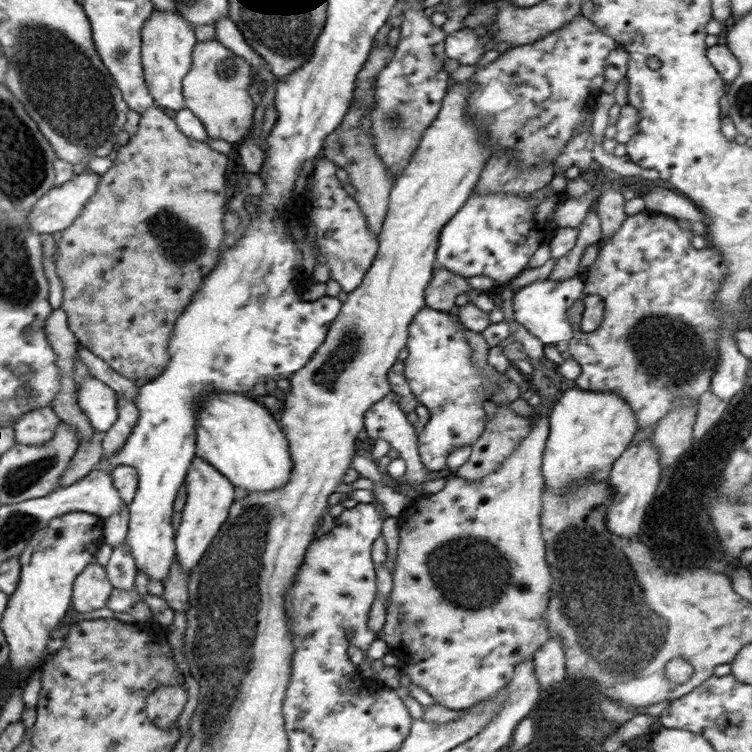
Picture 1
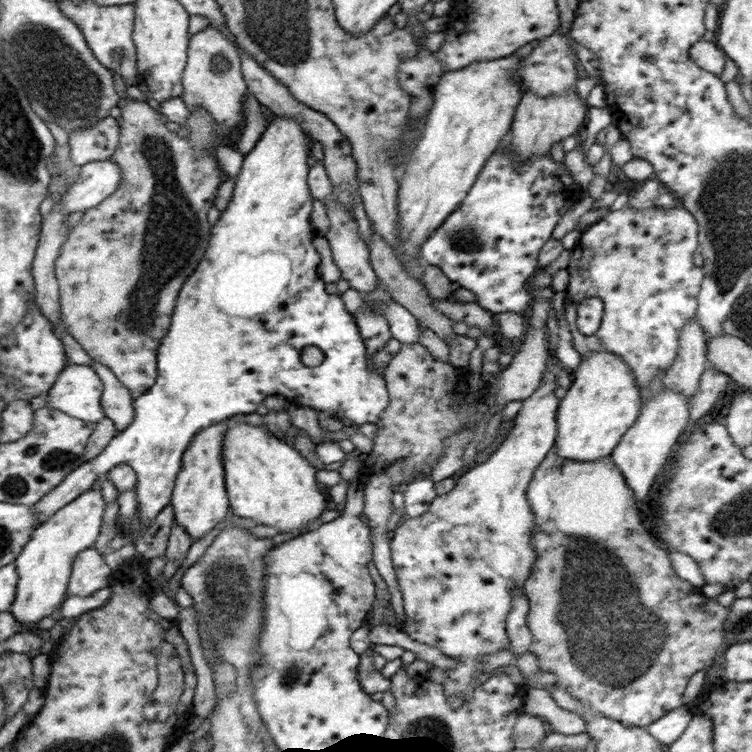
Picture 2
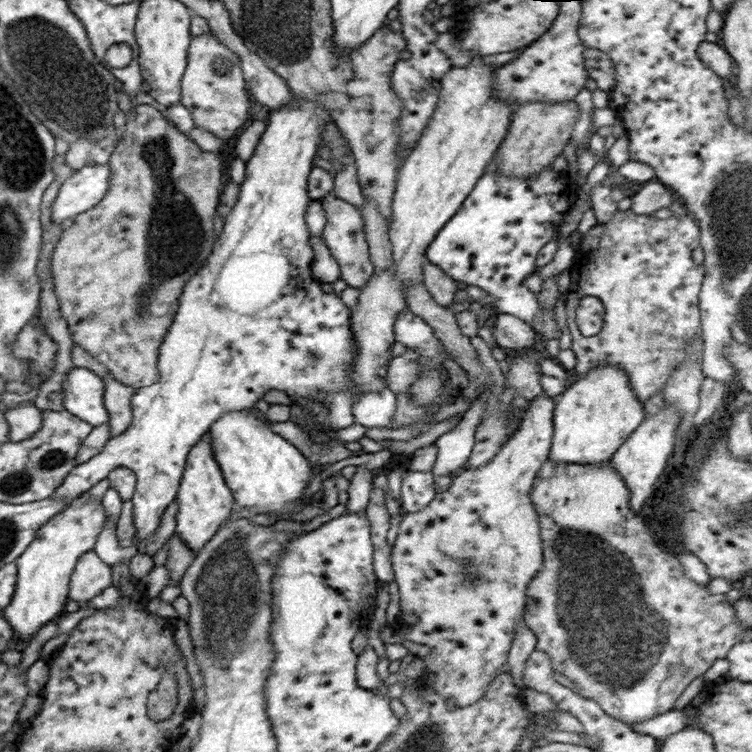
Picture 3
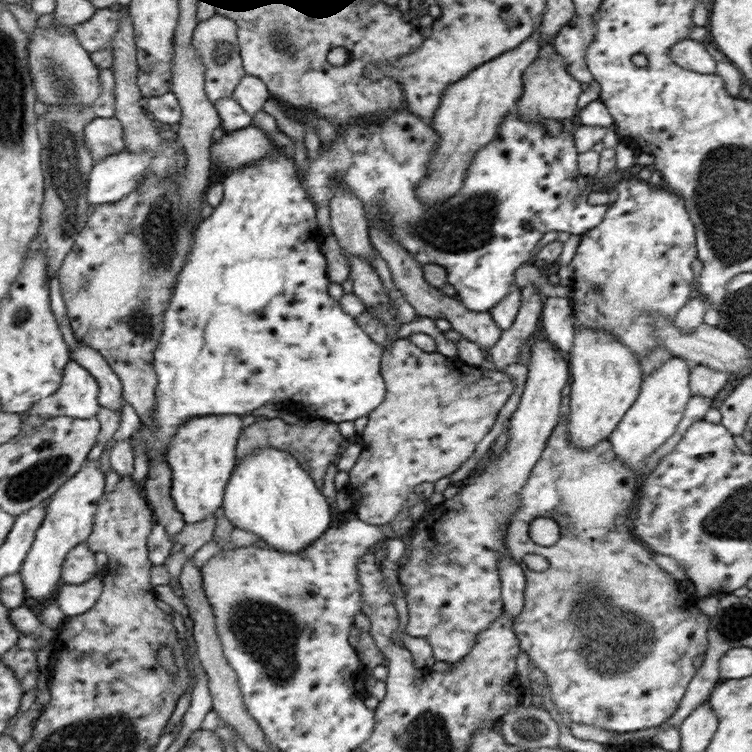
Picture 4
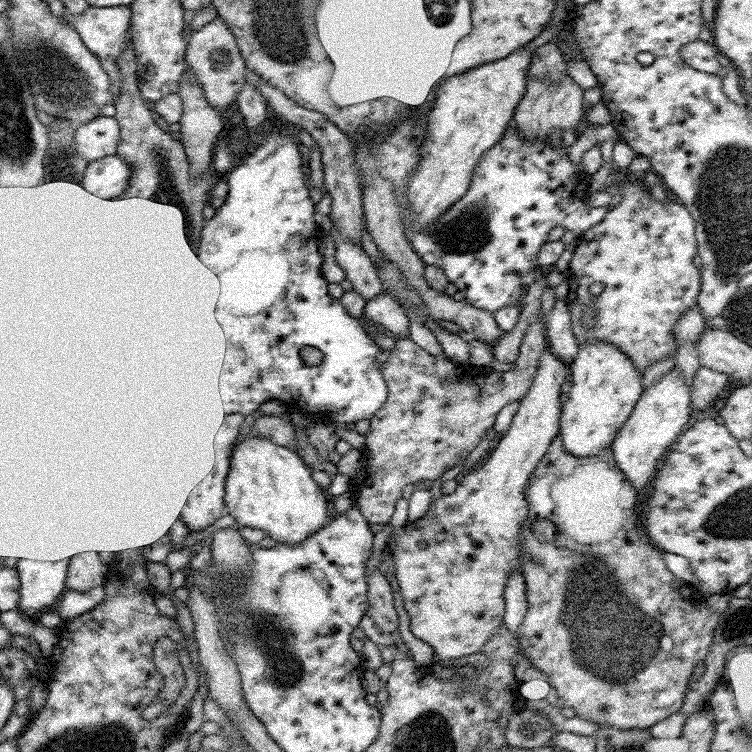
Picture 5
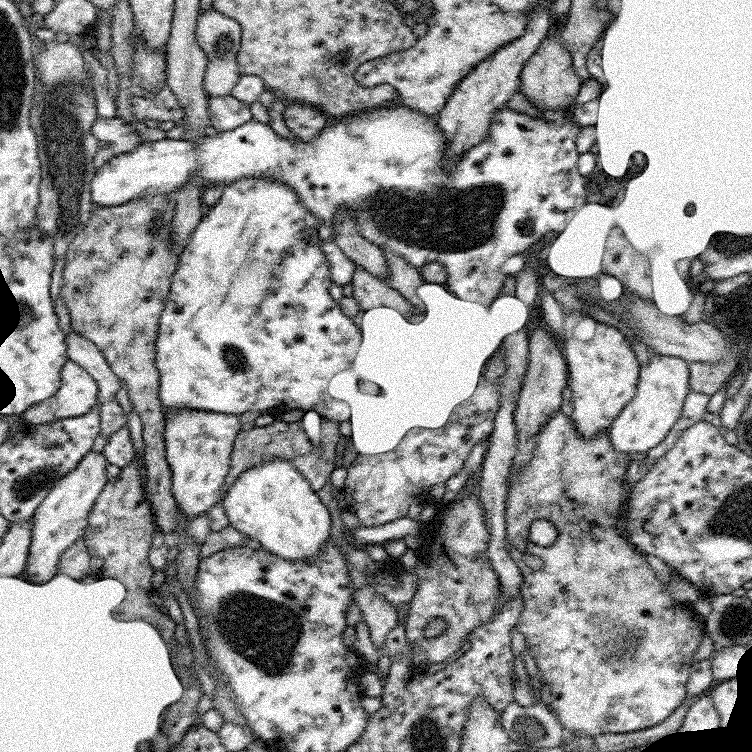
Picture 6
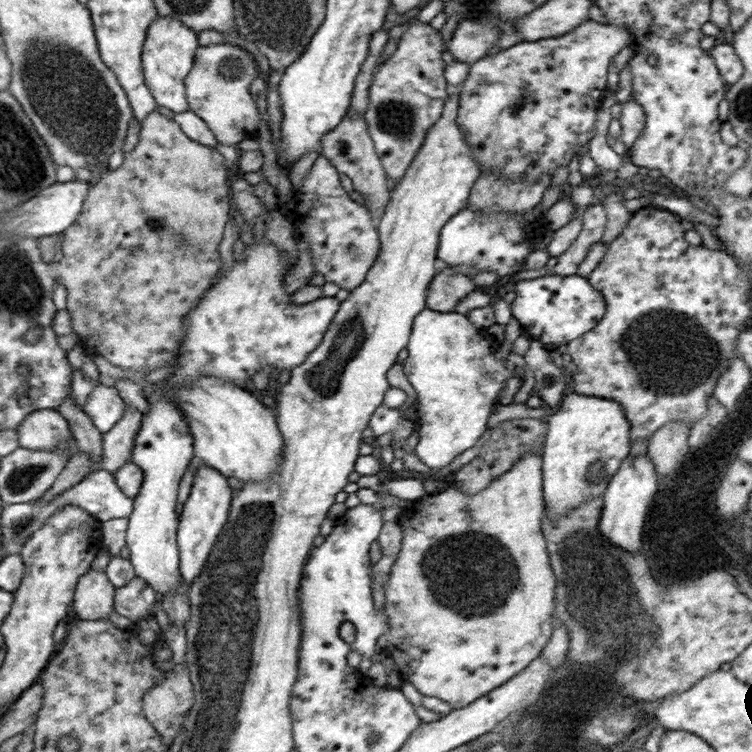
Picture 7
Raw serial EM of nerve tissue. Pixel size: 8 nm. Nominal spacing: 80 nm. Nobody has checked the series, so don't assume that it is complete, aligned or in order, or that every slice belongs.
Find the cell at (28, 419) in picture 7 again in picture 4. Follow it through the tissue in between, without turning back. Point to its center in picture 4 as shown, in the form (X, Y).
(3, 427)

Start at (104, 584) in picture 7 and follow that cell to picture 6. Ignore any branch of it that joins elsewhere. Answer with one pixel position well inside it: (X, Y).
(74, 564)

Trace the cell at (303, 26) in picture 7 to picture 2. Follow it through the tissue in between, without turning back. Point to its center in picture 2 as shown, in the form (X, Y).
(279, 6)

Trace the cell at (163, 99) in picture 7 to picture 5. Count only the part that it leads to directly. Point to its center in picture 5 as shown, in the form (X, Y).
(157, 26)

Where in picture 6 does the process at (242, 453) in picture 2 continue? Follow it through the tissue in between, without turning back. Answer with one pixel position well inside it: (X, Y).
(272, 502)

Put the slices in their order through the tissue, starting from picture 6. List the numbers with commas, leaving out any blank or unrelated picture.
6, 4, 5, 2, 3, 1, 7

